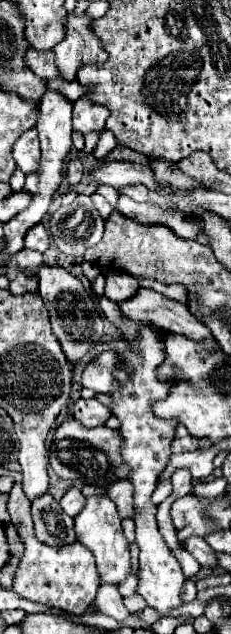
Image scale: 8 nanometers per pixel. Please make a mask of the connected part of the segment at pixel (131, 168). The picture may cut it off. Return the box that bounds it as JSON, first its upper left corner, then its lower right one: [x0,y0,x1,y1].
[91,161,159,191]

